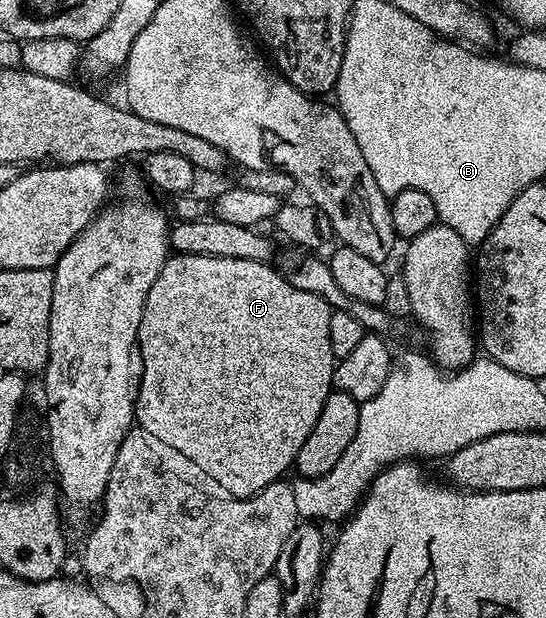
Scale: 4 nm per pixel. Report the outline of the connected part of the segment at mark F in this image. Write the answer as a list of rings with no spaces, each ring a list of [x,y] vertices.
[[[172,254],[167,264],[157,273],[157,281],[153,281],[153,289],[149,289],[149,297],[145,301],[145,313],[141,317],[139,337],[137,340],[138,358],[143,358],[143,380],[138,380],[135,395],[135,423],[145,433],[153,433],[153,437],[165,441],[177,453],[185,453],[189,461],[199,466],[199,470],[221,489],[225,489],[238,499],[246,499],[257,494],[270,483],[280,482],[288,470],[292,470],[301,445],[305,445],[305,437],[317,425],[317,417],[321,417],[321,409],[325,397],[333,389],[335,381],[336,358],[333,345],[329,345],[329,317],[332,307],[321,297],[313,293],[305,293],[305,289],[297,289],[282,274],[274,271],[271,263],[257,261],[241,261],[237,257],[209,257],[208,255]]]

